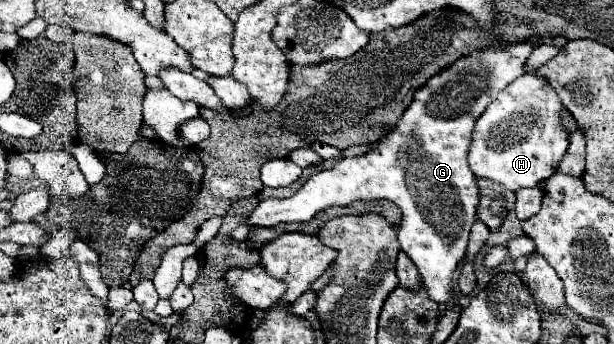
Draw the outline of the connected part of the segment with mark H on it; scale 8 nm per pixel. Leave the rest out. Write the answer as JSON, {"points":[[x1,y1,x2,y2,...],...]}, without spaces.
{"points":[[536,71,512,81,476,121,468,153,472,173,498,181,510,191,534,187,552,177,570,145,570,133,562,123,562,111,564,105,560,97]]}

